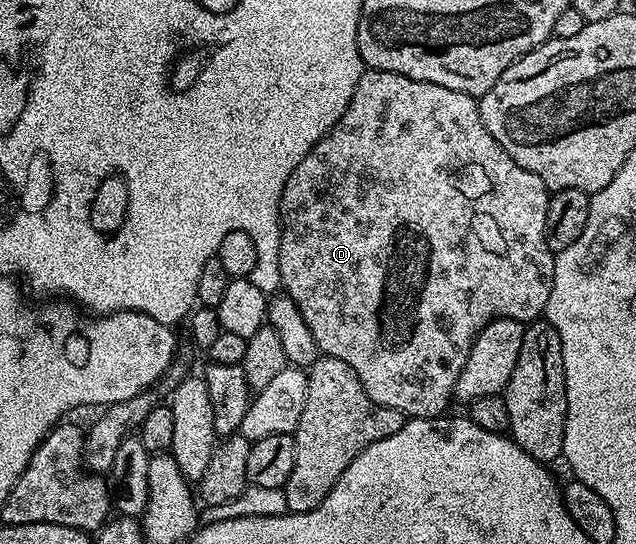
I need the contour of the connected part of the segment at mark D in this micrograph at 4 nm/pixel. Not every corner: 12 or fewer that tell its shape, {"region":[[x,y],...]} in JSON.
{"region":[[363,71],[284,186],[282,288],[407,418],[552,294],[478,100]]}

